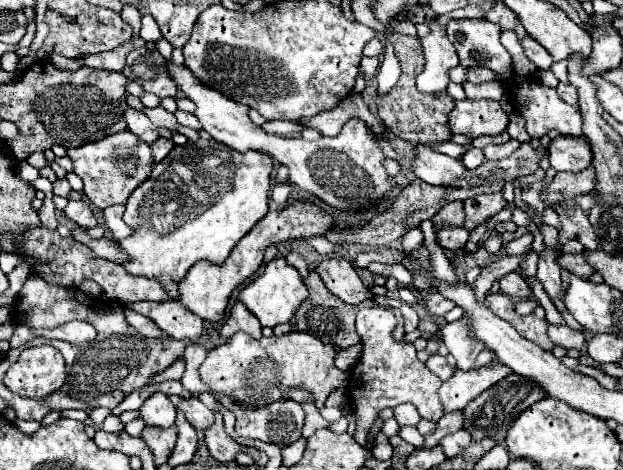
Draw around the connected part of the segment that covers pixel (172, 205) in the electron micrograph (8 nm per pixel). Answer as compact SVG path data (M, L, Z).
M200 139L200 141L188 141L188 143L182 145L182 147L176 145L176 147L168 153L168 157L164 157L160 163L154 165L152 175L128 197L126 211L124 211L124 217L122 217L122 219L124 219L124 223L126 223L128 227L132 227L134 233L130 235L132 239L126 237L126 239L120 239L120 241L118 241L120 249L124 249L126 255L128 255L128 261L122 263L124 271L130 271L132 275L142 275L142 277L148 277L148 279L160 279L162 275L166 275L166 277L170 277L174 283L178 283L178 281L184 279L184 275L188 273L188 269L190 269L194 263L198 263L198 261L210 261L210 263L216 263L216 265L224 263L226 257L230 255L230 251L234 249L234 245L268 213L270 173L272 173L272 157L270 157L270 155L264 155L264 153L260 153L260 151L230 153L230 149L228 149L224 143L218 143L218 141L214 141L214 139L210 139L210 141L204 141L204 139Z

